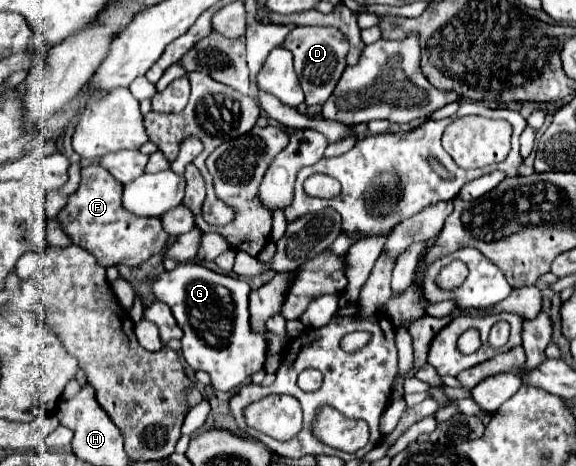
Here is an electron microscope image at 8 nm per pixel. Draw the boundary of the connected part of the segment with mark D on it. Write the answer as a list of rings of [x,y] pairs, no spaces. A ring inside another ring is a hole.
[[[295,27],[283,41],[283,47],[289,49],[295,57],[295,73],[299,77],[301,89],[305,93],[307,105],[323,105],[333,93],[345,65],[349,43],[341,31],[333,27]]]

